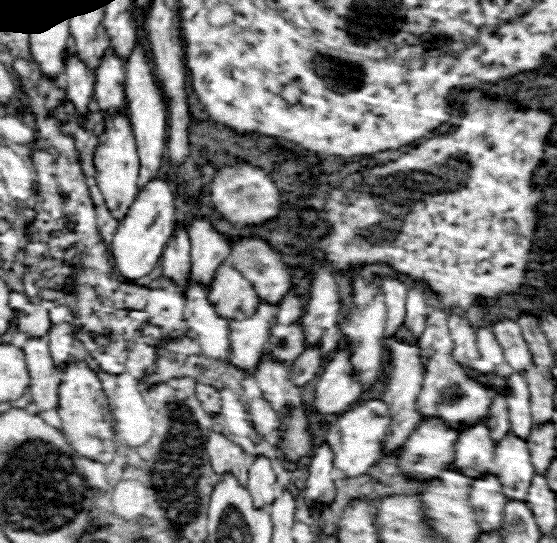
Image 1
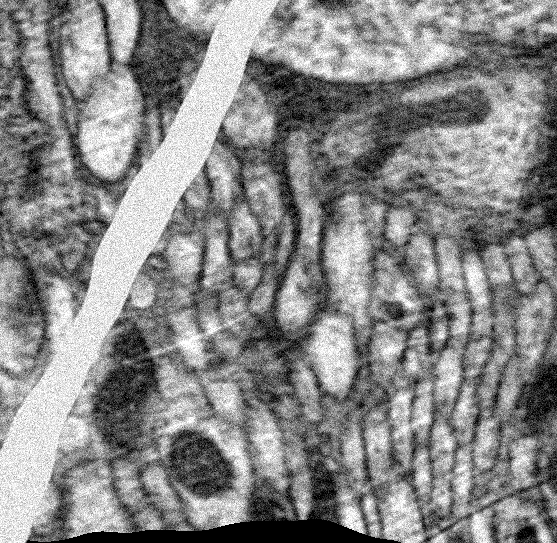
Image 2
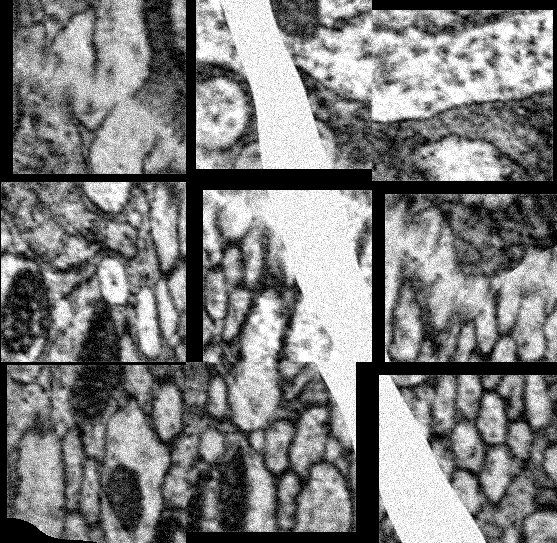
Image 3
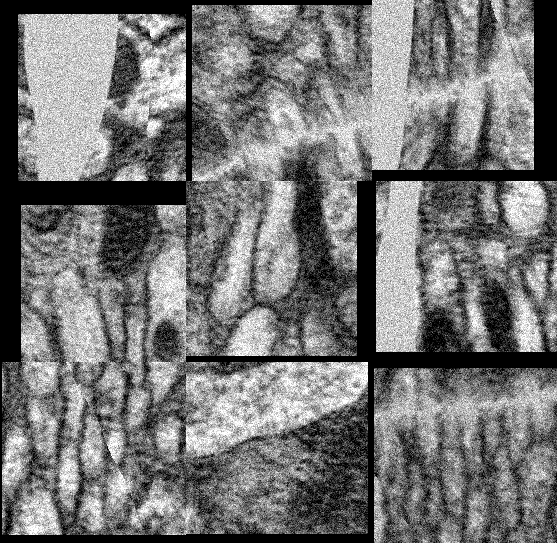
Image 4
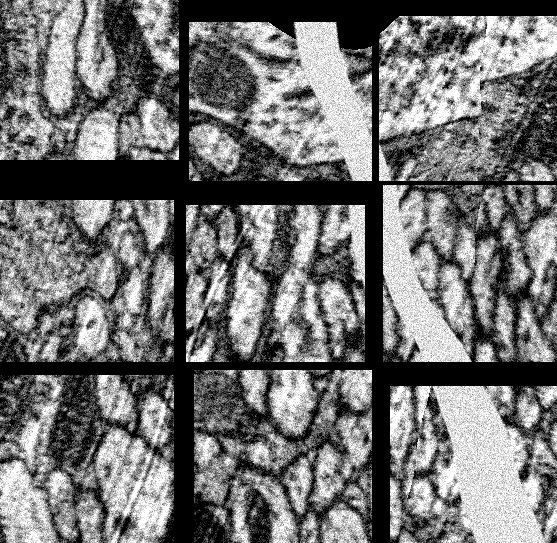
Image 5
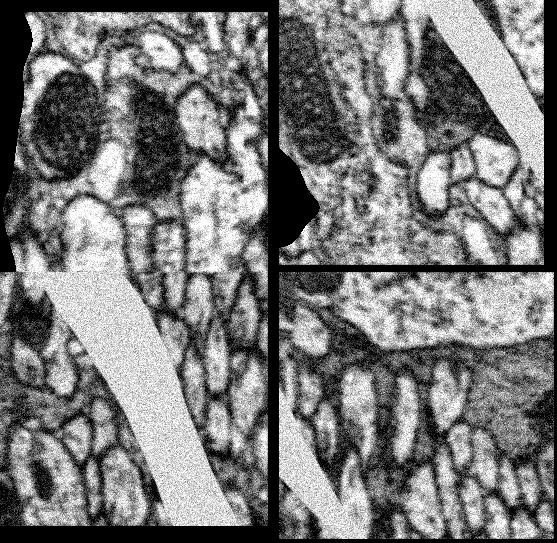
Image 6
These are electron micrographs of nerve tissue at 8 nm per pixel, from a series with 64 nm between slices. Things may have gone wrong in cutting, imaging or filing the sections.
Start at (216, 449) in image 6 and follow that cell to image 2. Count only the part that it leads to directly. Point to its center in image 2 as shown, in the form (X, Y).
(441, 501)

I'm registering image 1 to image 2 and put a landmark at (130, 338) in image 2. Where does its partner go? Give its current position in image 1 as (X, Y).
(172, 401)

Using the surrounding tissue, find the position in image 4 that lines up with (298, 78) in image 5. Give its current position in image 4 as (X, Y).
(157, 26)

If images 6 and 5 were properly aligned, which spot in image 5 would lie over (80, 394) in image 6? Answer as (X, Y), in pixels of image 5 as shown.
(309, 419)

